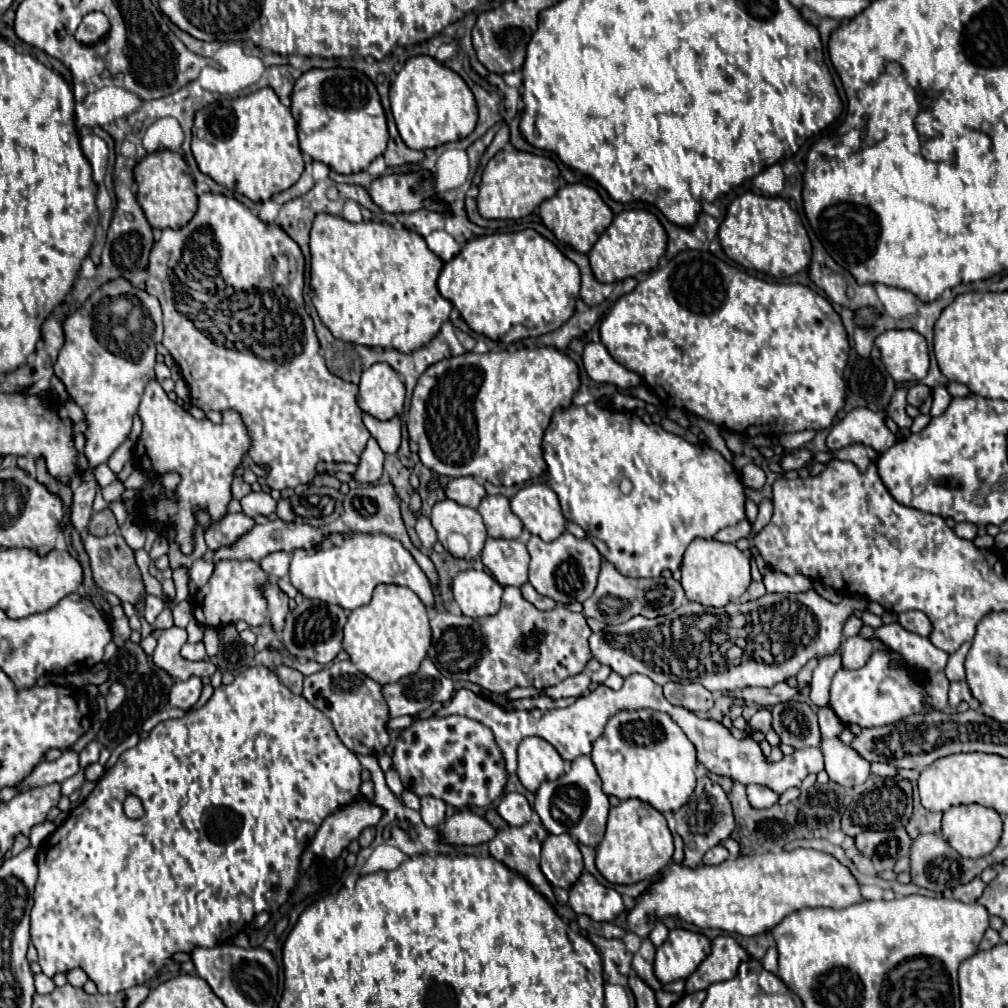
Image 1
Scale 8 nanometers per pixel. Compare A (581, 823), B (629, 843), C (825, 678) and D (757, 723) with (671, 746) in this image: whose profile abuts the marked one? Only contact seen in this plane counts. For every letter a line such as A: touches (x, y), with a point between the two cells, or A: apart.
A: touches (599, 777)
B: touches (645, 803)
C: apart
D: apart

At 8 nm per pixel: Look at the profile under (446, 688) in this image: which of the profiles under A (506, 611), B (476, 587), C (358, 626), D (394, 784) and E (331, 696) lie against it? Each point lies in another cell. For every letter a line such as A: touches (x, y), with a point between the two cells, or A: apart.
A: touches (439, 670)
B: apart
C: touches (408, 675)
D: apart
E: touches (385, 701)

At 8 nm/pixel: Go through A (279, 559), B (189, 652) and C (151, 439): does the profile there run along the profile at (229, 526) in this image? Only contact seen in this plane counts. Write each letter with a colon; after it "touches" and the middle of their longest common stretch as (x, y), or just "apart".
A: apart
B: apart
C: touches (220, 519)

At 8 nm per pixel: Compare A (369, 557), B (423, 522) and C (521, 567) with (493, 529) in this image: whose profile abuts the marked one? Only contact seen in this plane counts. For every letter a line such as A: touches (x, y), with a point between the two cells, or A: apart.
A: apart
B: apart
C: touches (504, 538)

